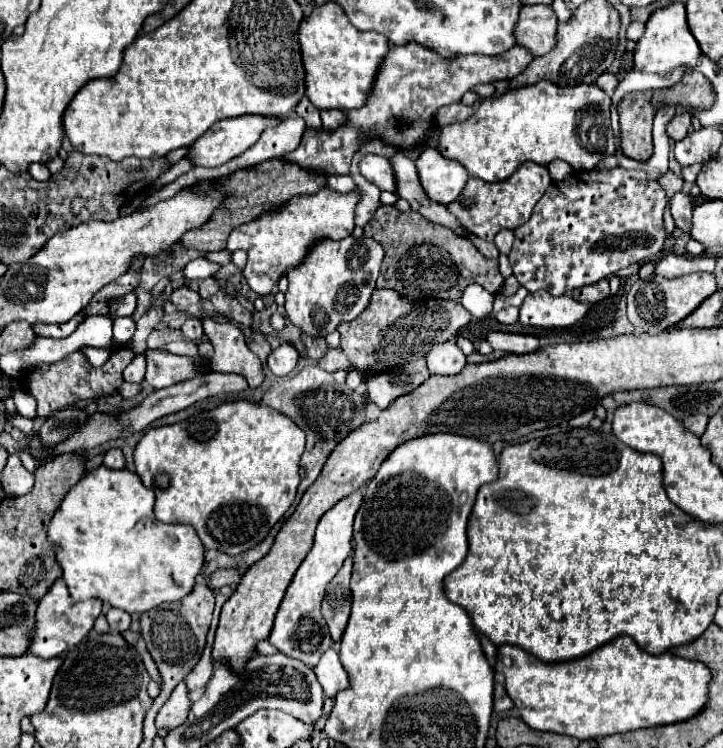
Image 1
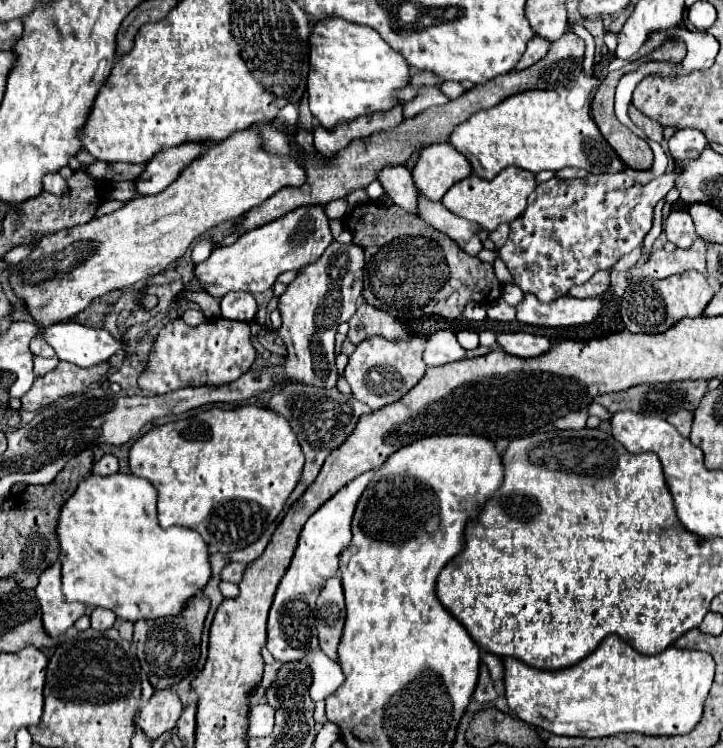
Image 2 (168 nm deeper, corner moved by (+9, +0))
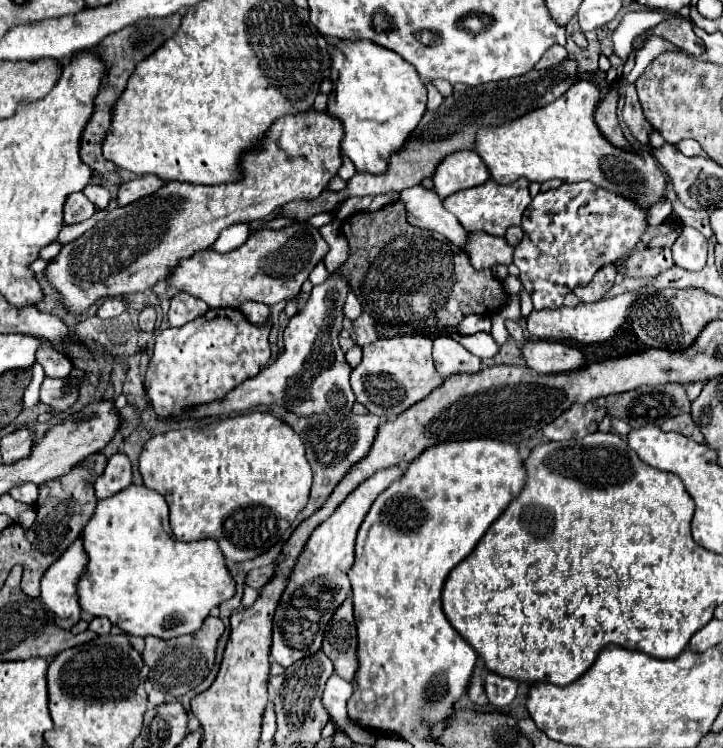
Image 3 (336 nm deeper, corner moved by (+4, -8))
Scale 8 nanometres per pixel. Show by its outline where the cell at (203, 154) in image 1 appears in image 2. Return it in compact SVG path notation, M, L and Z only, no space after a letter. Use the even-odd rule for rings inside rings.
M168 148L164 152L158 152L144 168L144 174L140 174L134 182L134 188L140 196L158 194L162 192L182 168L190 164L190 160L198 154L202 154L206 148Z

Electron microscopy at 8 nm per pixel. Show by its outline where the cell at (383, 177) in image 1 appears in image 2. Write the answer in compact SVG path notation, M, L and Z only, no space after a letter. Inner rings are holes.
M392 166L380 172L378 182L384 186L386 194L394 204L410 214L418 214L418 188L414 186L412 174L406 166Z

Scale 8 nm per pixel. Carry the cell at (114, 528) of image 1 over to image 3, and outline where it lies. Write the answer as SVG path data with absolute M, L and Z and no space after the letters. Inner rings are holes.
M131 484L117 496L99 500L89 524L85 524L81 532L81 540L89 564L77 582L79 606L93 616L109 618L125 634L159 636L163 640L191 634L201 628L213 606L219 606L235 594L235 582L225 566L219 546L209 538L195 542L173 538L167 502L155 490L145 486Z

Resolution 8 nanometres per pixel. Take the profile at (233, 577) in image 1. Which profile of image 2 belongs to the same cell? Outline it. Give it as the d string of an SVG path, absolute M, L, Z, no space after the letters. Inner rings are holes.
M230 562L230 564L226 564L226 568L222 570L222 580L240 584L240 582L242 582L242 574L244 574L244 570L246 570L244 564L240 564L240 562Z

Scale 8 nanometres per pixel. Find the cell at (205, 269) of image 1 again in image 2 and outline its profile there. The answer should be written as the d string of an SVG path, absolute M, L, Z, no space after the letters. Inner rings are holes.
M202 238L202 240L198 240L198 242L196 242L196 246L192 248L192 264L204 262L216 246L218 246L218 244L216 244L216 242L212 242L210 238Z

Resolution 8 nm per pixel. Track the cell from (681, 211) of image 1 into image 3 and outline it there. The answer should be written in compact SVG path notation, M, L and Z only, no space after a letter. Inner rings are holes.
M683 226L679 238L673 244L673 260L685 270L701 270L707 260L705 236L689 226Z

